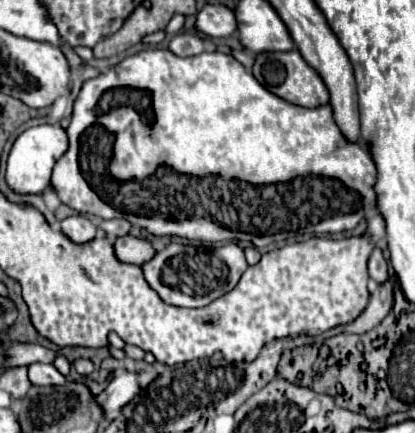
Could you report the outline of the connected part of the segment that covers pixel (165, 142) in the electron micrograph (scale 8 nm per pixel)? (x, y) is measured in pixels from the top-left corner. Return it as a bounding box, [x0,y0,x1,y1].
[51,49,377,247]

